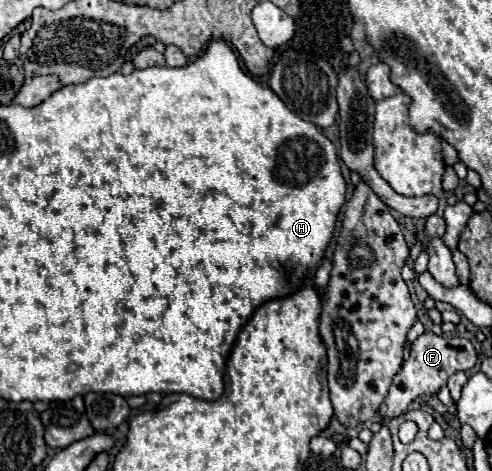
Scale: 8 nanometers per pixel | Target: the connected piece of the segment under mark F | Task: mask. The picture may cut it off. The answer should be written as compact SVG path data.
M432 332L422 334L412 344L410 356L404 362L404 366L400 368L400 372L396 374L396 378L394 378L394 382L390 386L388 398L382 402L378 414L384 420L400 416L402 412L406 412L406 406L414 398L418 398L422 394L428 394L428 396L436 394L452 374L466 372L466 370L474 368L474 364L476 364L476 350L474 350L474 346L472 346L472 342L468 338L462 338L462 336L436 336Z

